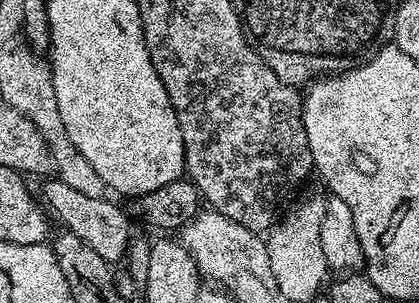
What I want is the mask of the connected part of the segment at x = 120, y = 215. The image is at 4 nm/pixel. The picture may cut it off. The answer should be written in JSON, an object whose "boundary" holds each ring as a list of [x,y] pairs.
{"boundary":[[[59,178],[45,179],[43,184],[42,200],[47,211],[55,219],[57,216],[64,223],[61,225],[67,231],[78,234],[78,238],[82,238],[82,242],[86,242],[86,246],[90,246],[90,250],[102,254],[102,258],[106,261],[115,262],[115,260],[123,261],[125,259],[128,242],[134,236],[134,232],[128,229],[130,216],[125,209],[124,213],[114,201],[108,200],[109,198],[104,196],[89,198],[87,194],[74,190],[74,186],[66,186],[66,182],[62,182]]]}

